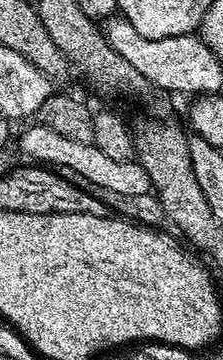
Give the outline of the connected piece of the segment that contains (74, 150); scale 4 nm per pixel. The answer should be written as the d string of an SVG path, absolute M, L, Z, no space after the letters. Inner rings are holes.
M41 125L33 126L26 128L20 135L20 151L28 158L25 160L36 165L63 169L65 172L73 171L73 173L68 173L73 176L81 175L81 177L76 177L83 180L85 184L110 189L114 193L146 193L153 190L153 185L148 179L143 163L139 161L119 163L109 157L108 154L102 153L102 149L98 149L92 143L76 141L74 137L64 137L62 134L54 133L52 129Z

